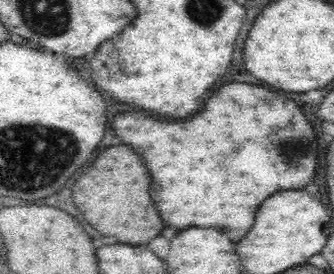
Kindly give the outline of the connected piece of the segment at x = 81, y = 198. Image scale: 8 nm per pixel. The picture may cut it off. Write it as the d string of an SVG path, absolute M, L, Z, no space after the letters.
M111 146L97 156L97 160L83 170L83 174L71 186L73 200L79 212L93 224L101 234L115 236L123 244L147 244L159 236L165 228L159 212L149 196L151 174L143 160L129 146Z

